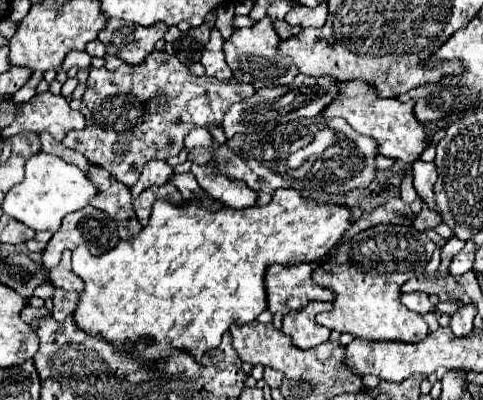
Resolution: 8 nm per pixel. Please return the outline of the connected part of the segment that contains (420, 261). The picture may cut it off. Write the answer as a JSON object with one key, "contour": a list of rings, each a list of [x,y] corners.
{"contour":[[[377,224],[351,240],[341,242],[327,262],[317,266],[313,282],[335,292],[333,310],[317,314],[315,322],[337,332],[349,332],[355,338],[375,342],[421,342],[429,334],[421,314],[407,310],[399,302],[401,284],[423,272],[431,260],[435,244],[413,226]]]}

